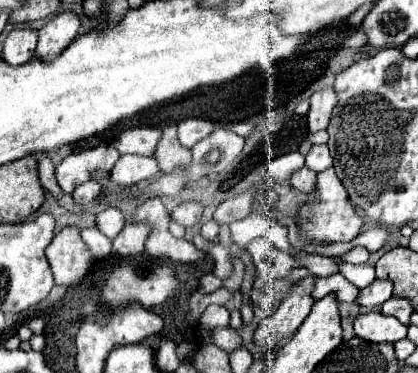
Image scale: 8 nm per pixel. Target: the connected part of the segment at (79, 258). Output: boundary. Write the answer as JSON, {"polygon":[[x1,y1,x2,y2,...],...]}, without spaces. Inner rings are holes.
{"polygon":[[64,227,46,247,46,259,56,285,80,283,92,265,92,253,82,241,78,227]]}

